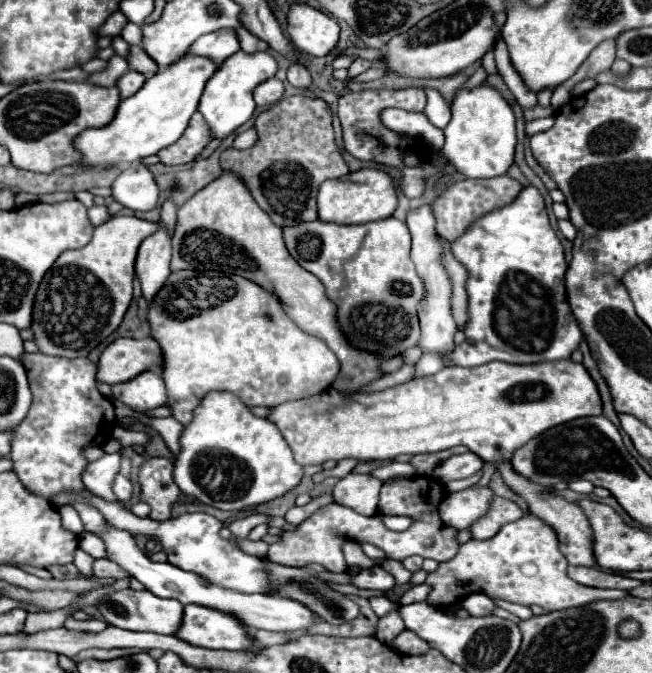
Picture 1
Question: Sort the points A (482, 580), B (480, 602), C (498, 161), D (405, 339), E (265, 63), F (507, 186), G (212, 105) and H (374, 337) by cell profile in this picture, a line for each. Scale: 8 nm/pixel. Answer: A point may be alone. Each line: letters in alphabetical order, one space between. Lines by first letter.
A
B
C
D H
E G
F

